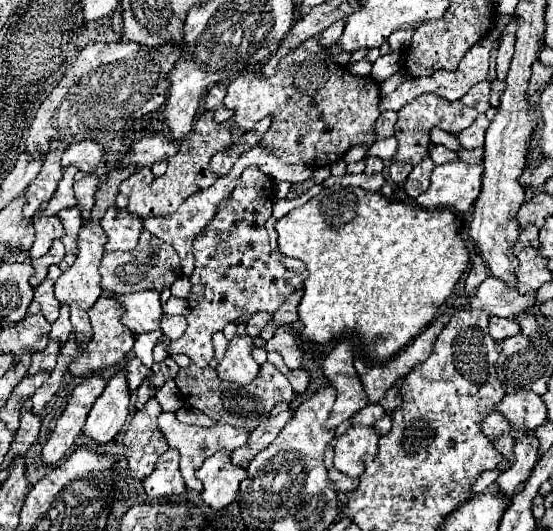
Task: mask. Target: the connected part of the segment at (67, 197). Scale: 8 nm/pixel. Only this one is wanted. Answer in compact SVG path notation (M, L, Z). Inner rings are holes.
M68 167L62 181L58 183L58 189L56 193L52 195L52 199L48 201L48 207L42 211L44 215L58 215L58 211L62 209L68 209L68 207L74 207L76 205L76 197L74 197L74 175L78 173L76 167Z

